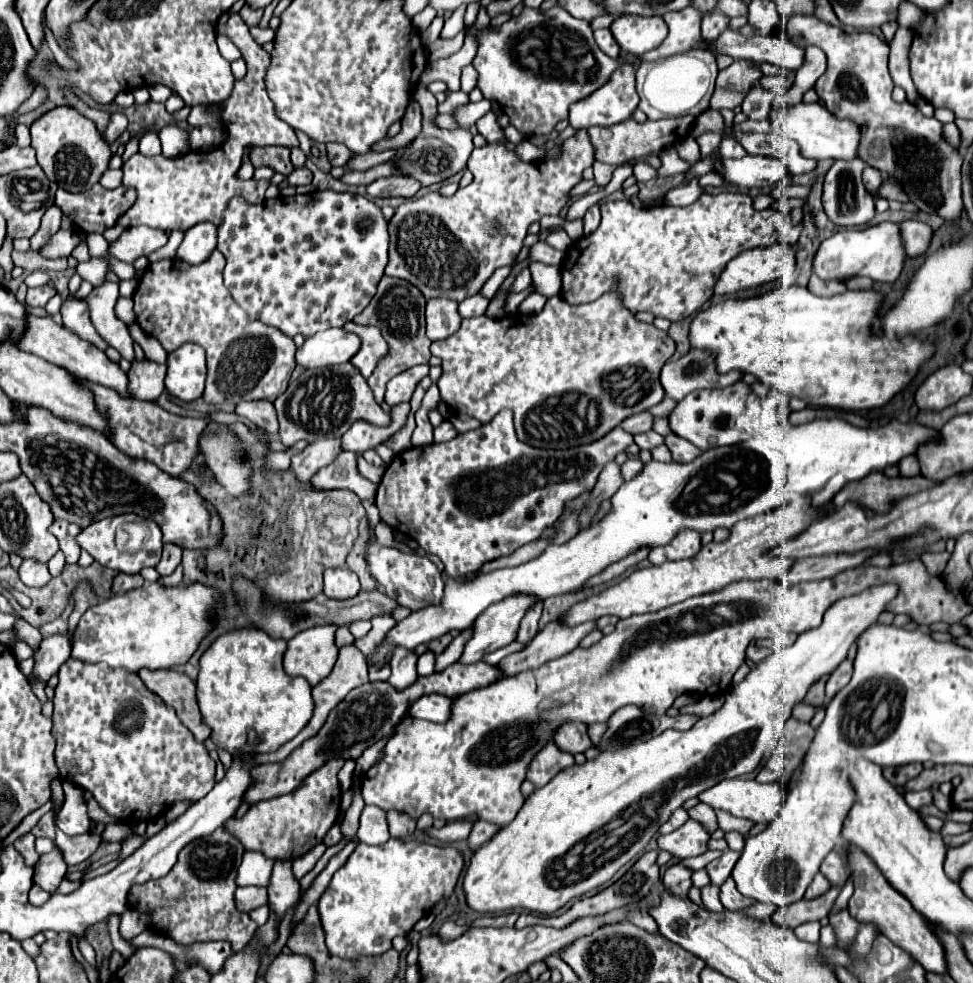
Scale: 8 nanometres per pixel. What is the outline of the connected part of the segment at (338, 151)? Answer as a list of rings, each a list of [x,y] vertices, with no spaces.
[[[326,143],[326,157],[330,161],[330,165],[340,165],[344,167],[346,161],[350,159],[350,149],[346,145],[340,145],[340,143]]]

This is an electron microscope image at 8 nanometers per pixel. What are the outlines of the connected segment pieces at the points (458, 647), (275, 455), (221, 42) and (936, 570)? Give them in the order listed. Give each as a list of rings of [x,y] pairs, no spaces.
[[[470,629],[460,631],[460,635],[454,637],[452,643],[436,657],[436,671],[442,671],[448,665],[452,665],[452,663],[458,661],[458,657],[462,655],[462,645],[466,645],[466,637],[470,637]]]
[[[301,440],[295,443],[286,451],[281,452],[270,452],[267,456],[266,463],[264,464],[264,469],[271,469],[275,471],[286,471],[289,469],[291,464],[291,458],[302,452],[308,442],[305,440]]]
[[[218,37],[216,39],[218,41],[218,49],[220,49],[220,53],[228,59],[228,61],[236,61],[236,59],[240,59],[242,55],[240,55],[240,51],[238,51],[238,47],[228,39],[228,37]]]
[[[944,551],[944,553],[922,553],[920,559],[926,565],[926,571],[930,571],[934,577],[940,577],[947,565],[951,553]]]

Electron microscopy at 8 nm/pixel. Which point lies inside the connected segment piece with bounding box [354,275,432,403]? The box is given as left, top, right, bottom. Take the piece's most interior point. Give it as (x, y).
(397, 309)

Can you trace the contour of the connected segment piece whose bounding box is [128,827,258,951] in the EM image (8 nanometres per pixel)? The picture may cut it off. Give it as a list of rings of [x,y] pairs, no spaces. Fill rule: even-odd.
[[[220,827],[212,835],[188,843],[166,877],[134,885],[128,893],[128,903],[136,911],[152,913],[154,929],[178,943],[190,945],[194,941],[224,939],[232,943],[234,951],[240,951],[258,929],[258,925],[234,905],[234,891],[238,887],[236,873],[242,853],[242,843]]]

